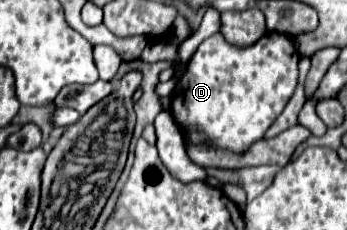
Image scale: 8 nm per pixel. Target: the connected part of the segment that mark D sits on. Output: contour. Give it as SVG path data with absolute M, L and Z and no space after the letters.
M219 33L207 37L195 55L191 57L185 75L179 79L175 93L171 95L171 111L175 121L187 133L193 143L209 143L215 147L225 147L233 153L243 153L251 143L259 141L269 125L287 105L289 97L297 85L297 63L299 53L291 37L281 33L267 33L251 47L229 45Z

